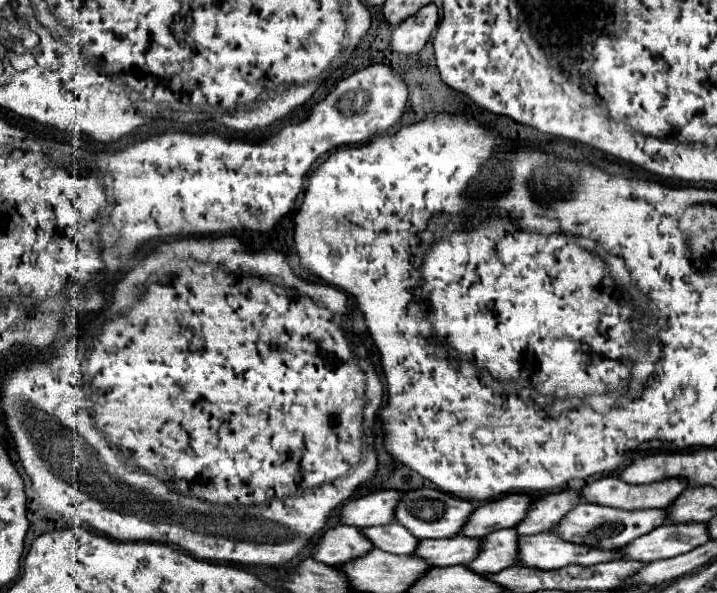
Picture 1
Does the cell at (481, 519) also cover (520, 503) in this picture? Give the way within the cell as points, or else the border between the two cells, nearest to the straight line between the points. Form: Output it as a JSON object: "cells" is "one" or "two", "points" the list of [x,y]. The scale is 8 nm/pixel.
{"cells":"one","points":[[503,514]]}

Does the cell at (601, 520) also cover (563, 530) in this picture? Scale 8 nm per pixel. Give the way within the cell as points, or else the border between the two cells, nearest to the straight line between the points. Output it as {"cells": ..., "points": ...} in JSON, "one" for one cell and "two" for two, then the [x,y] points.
{"cells":"one","points":[[590,525]]}

